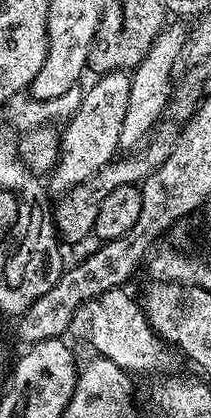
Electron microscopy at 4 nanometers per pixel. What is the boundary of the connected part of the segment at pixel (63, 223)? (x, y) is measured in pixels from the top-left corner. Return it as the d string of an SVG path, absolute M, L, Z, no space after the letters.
M158 125L148 141L136 152L129 152L118 157L105 167L100 176L71 188L66 194L56 199L51 213L53 224L57 228L62 243L81 242L85 237L90 237L93 234L95 216L99 216L99 204L103 204L103 196L107 196L109 190L120 186L137 186L144 182L147 176L151 176L151 172L155 172L155 168L159 168L159 164L163 164L163 160L167 160L167 156L171 156L171 148L175 148L177 143L178 131L165 125Z

